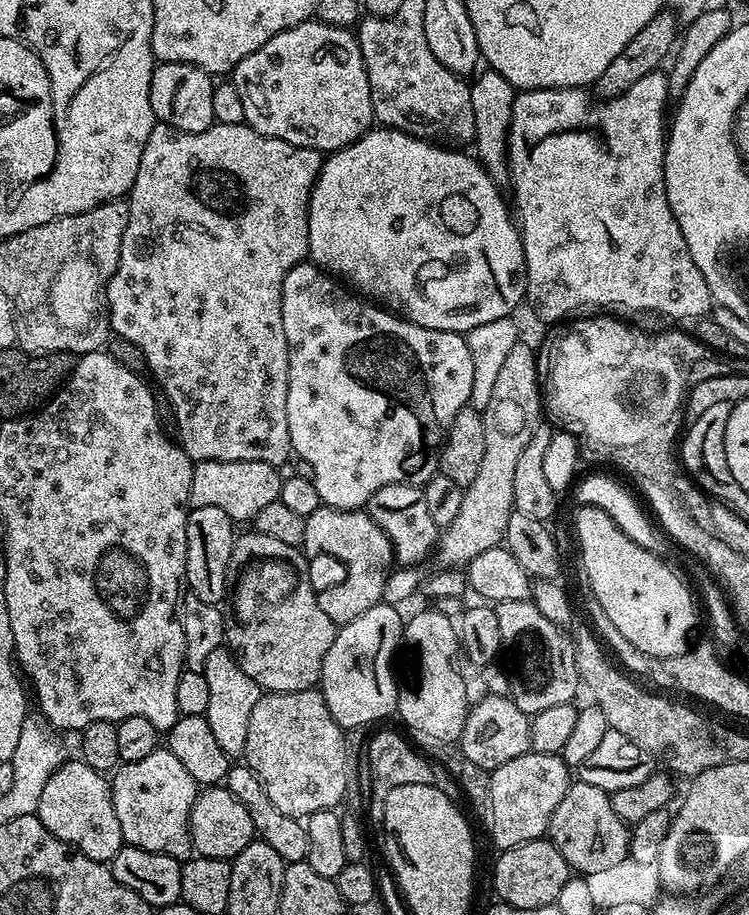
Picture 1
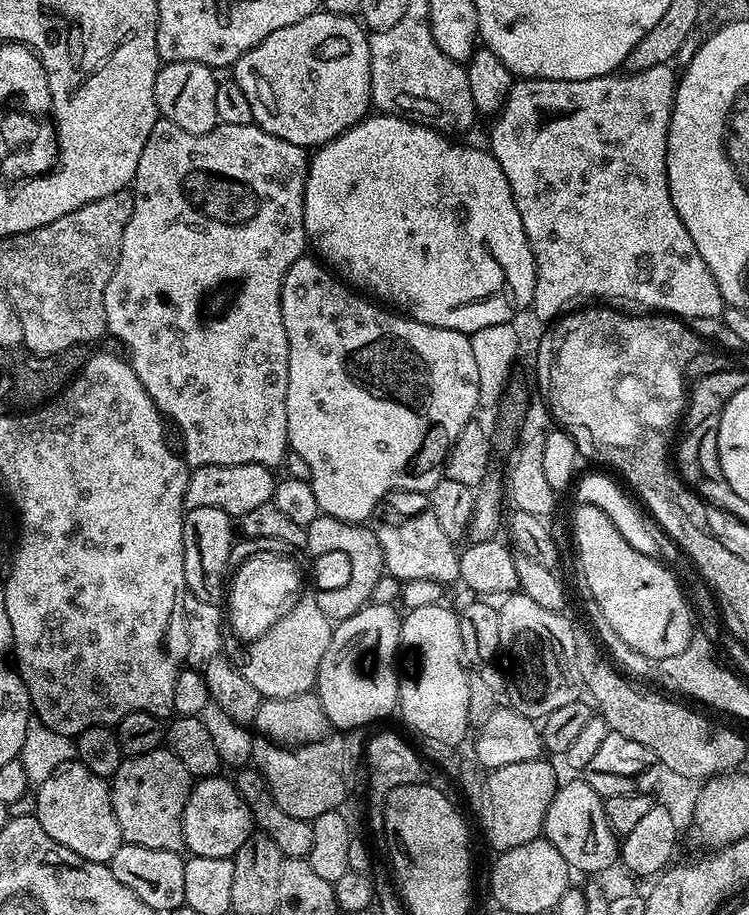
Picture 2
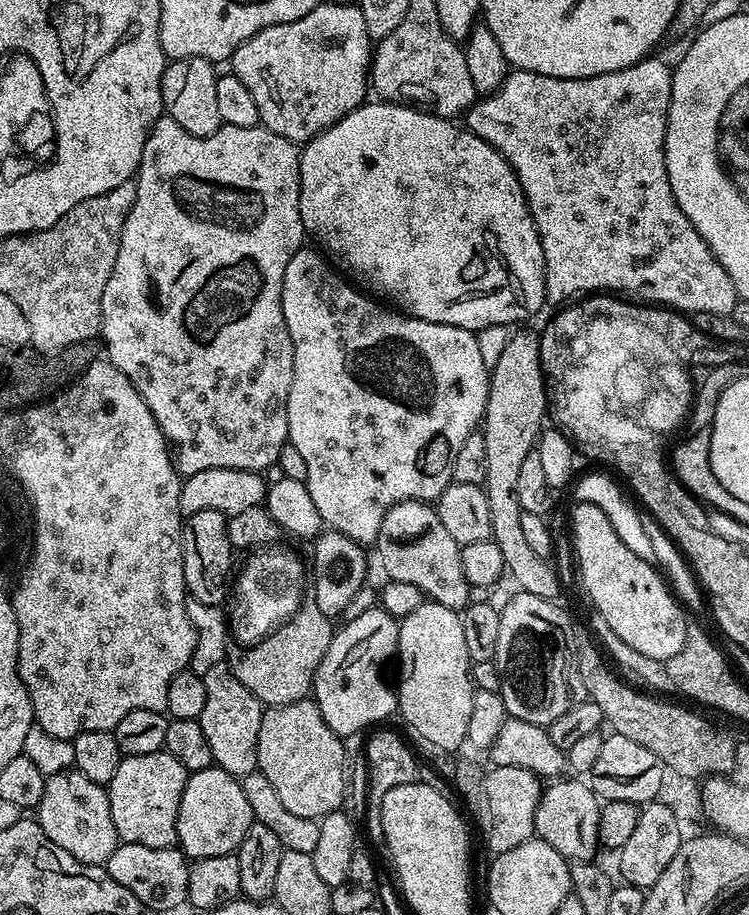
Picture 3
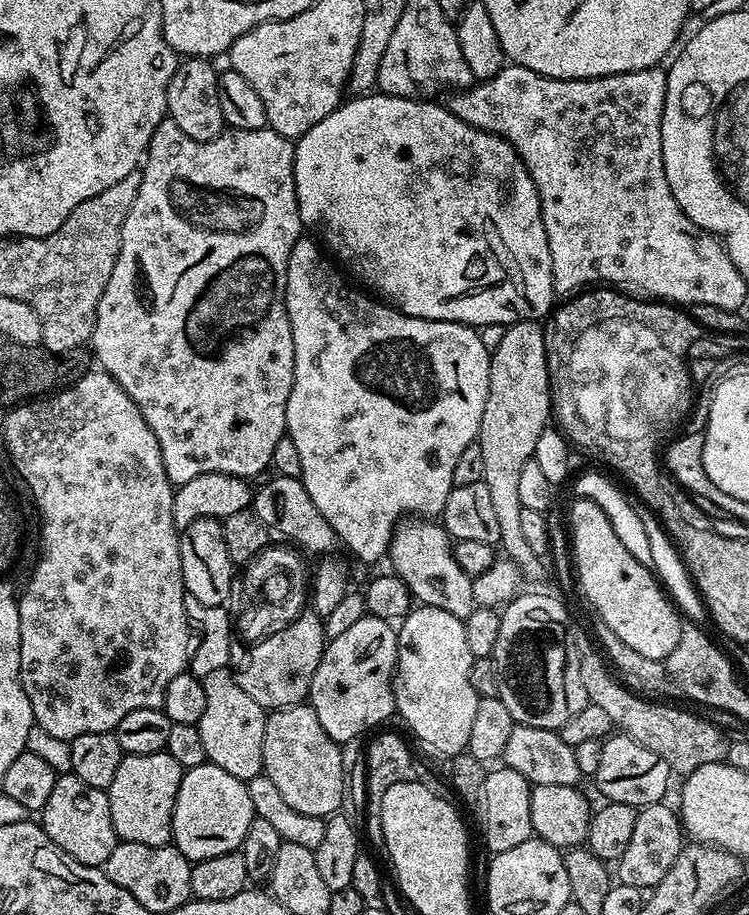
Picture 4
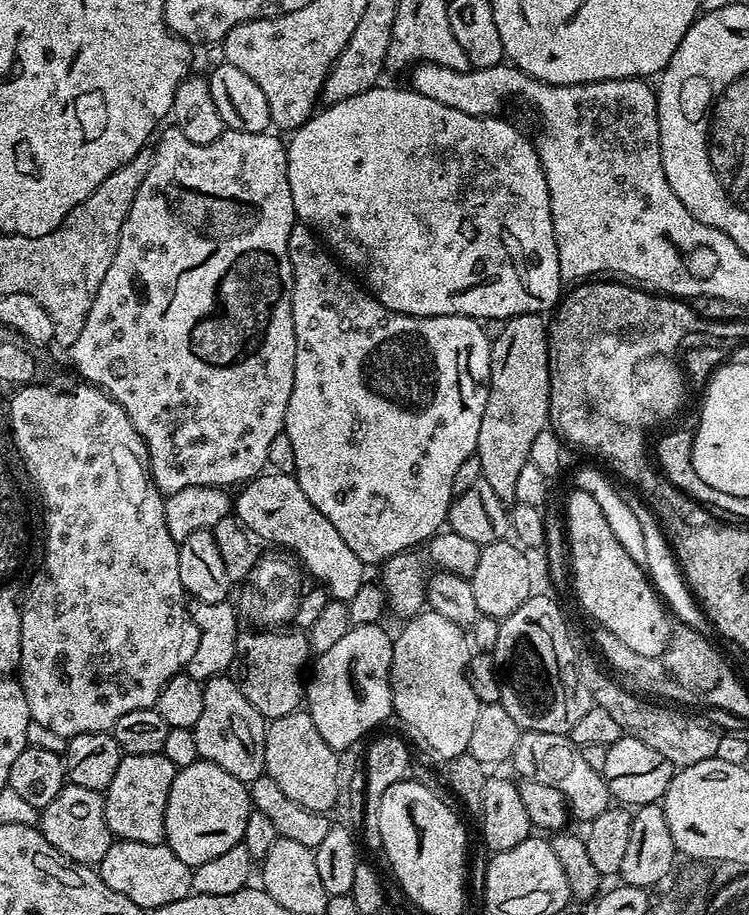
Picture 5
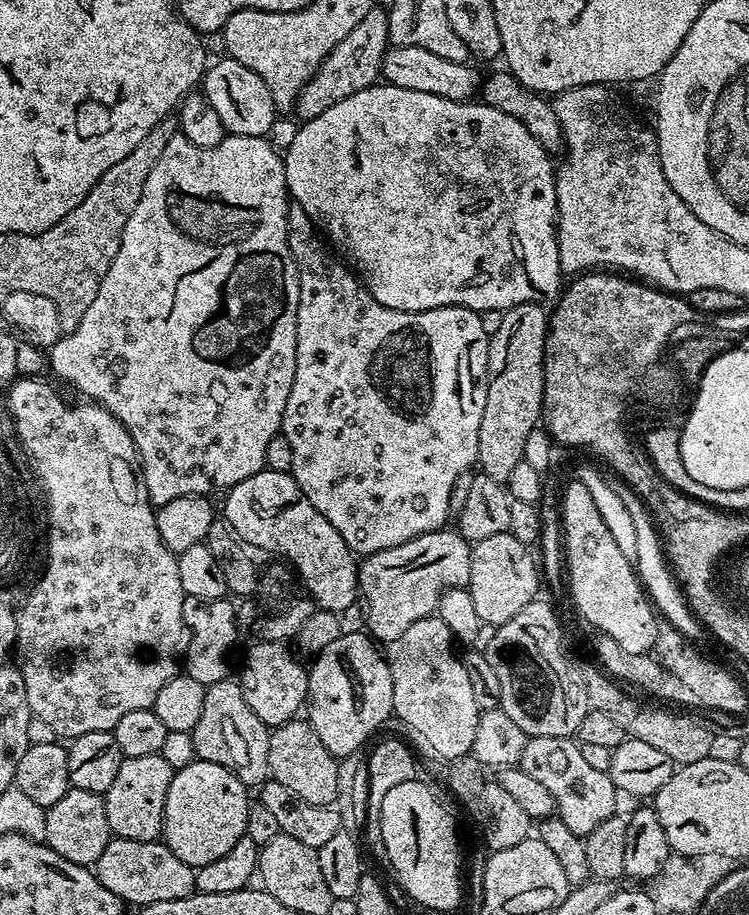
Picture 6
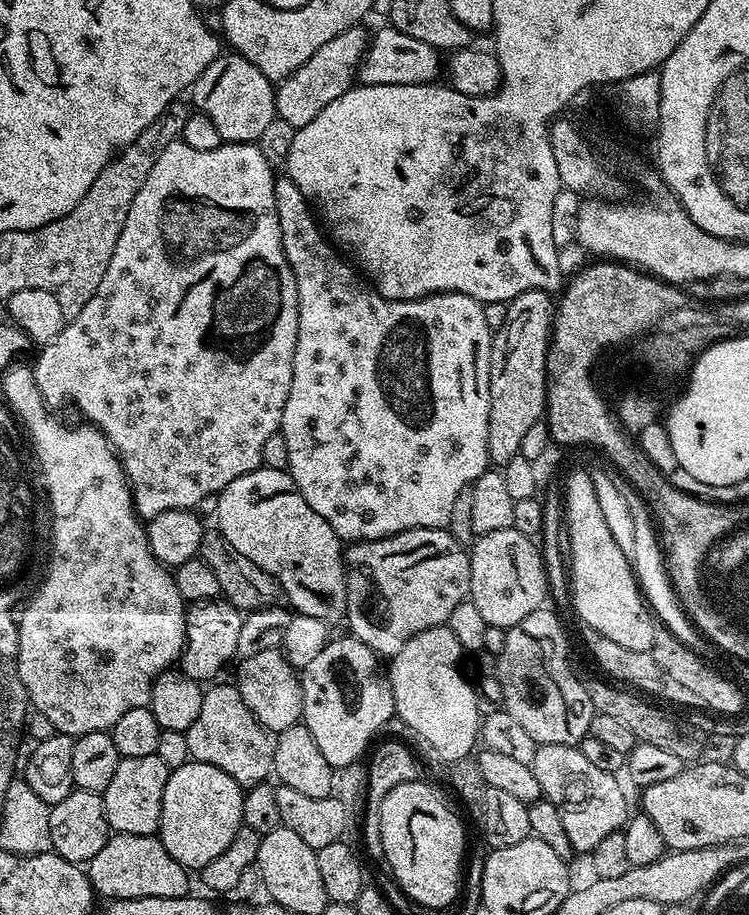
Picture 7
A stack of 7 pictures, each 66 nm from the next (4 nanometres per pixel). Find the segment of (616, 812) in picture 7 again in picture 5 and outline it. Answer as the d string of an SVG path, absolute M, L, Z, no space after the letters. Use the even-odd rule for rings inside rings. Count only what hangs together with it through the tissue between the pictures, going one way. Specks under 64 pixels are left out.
M542 730L533 732L521 731L518 746L514 746L514 754L510 761L516 767L517 777L530 782L542 782L542 786L554 786L566 798L568 811L581 822L598 818L602 810L610 807L608 783L598 770L593 770L586 762L583 751L577 748L571 735L542 734Z

